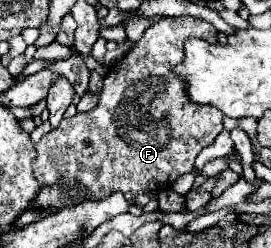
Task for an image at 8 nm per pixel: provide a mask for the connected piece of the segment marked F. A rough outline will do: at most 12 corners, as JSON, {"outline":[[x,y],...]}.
{"outline":[[196,17],[151,25],[99,105],[35,143],[53,215],[195,169],[223,113],[171,69]]}

